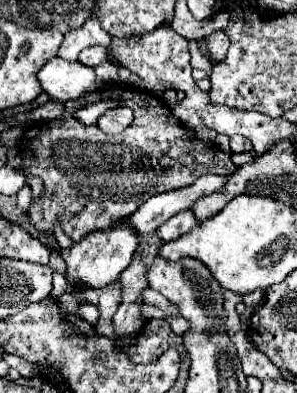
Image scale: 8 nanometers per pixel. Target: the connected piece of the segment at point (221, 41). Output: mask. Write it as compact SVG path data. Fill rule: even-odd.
M213 32L211 36L205 38L205 44L207 44L209 62L221 62L221 58L225 58L225 54L227 54L229 38L223 32Z

